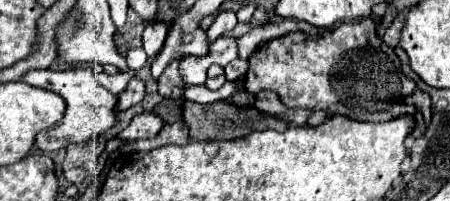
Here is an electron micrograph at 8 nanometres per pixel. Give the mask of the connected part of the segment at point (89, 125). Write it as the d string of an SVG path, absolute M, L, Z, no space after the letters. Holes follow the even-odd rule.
M78 66L78 68L68 68L68 70L28 70L22 76L22 82L36 86L36 88L52 90L66 100L64 118L54 128L42 130L36 136L36 146L44 152L66 148L72 142L74 144L86 142L98 134L104 134L106 130L110 130L116 124L116 102L118 102L118 98L96 82L92 68ZM52 138L66 138L66 140L52 140Z

